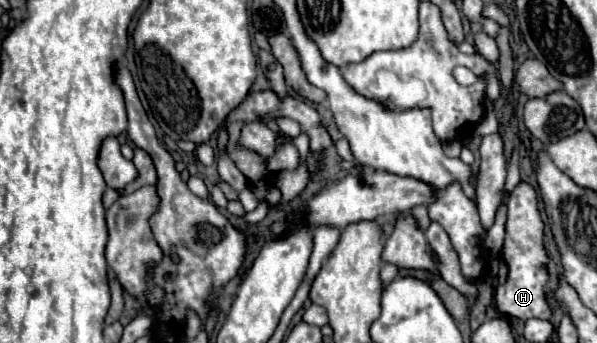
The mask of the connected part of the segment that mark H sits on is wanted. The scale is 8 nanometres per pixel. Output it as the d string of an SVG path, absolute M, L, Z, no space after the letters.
M520 182L508 200L508 220L506 220L506 240L502 248L504 262L508 266L508 280L504 286L496 288L494 302L496 308L512 318L530 320L530 318L544 318L552 316L552 308L546 300L544 286L548 282L548 254L544 244L544 222L538 212L538 198L536 190L528 182Z

